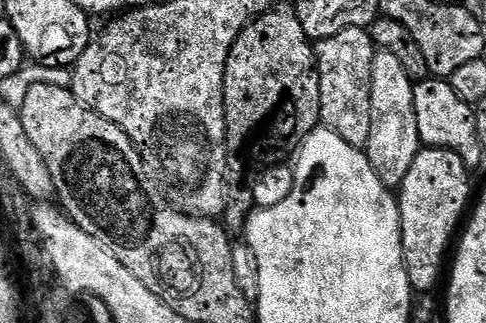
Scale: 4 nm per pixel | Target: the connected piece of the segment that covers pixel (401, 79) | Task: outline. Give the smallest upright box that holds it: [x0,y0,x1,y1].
[367,50,423,188]

